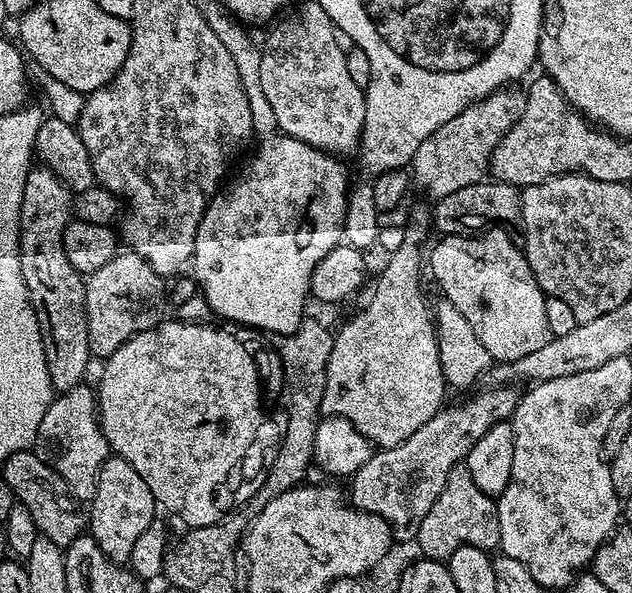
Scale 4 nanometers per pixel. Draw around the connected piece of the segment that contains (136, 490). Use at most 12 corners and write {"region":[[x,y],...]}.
{"region":[[106,459],[88,534],[113,563],[155,522],[152,489],[128,461]]}

